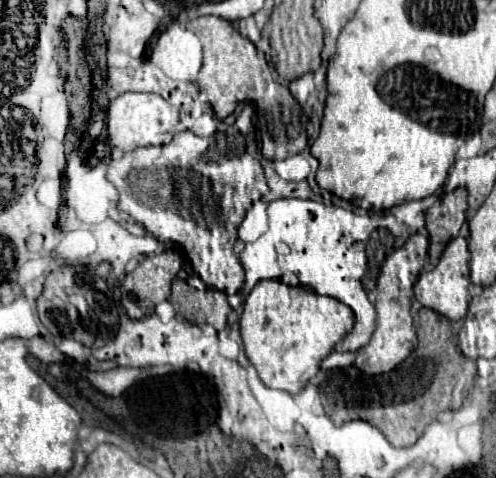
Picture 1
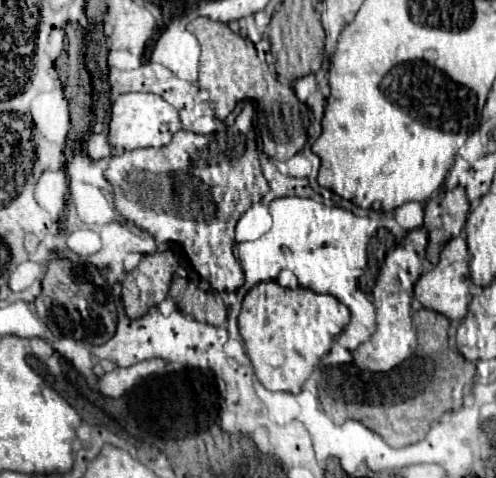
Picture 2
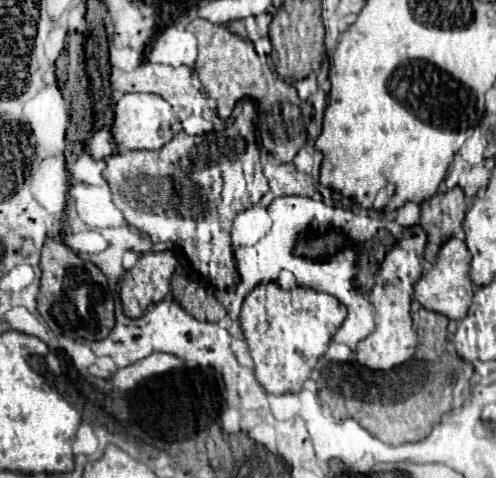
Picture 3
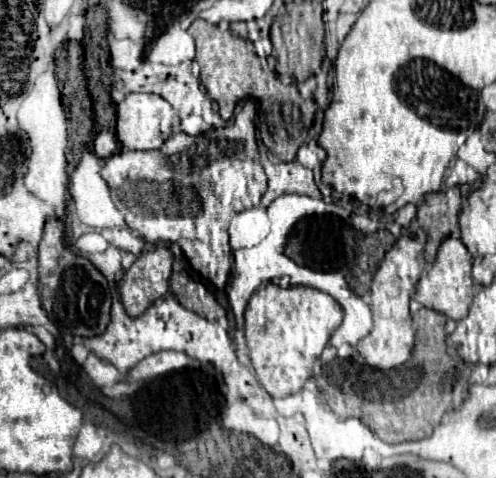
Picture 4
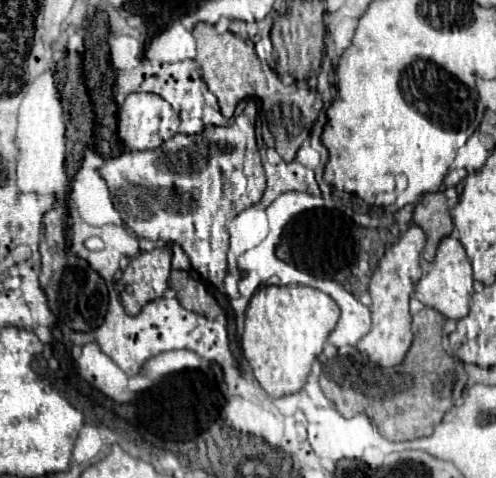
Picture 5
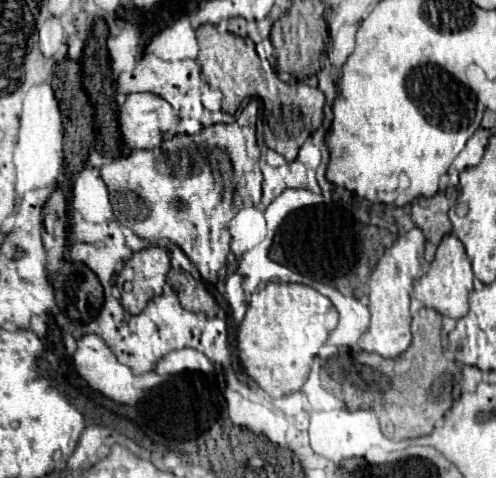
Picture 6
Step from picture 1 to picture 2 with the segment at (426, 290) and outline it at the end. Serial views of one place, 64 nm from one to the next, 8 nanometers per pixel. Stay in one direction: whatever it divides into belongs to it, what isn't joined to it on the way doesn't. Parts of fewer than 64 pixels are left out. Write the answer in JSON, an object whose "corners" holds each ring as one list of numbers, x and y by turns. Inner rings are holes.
{"corners":[[452,238,444,250,440,252,440,262,426,274,420,276,420,280,414,286,414,294,416,300,434,312,444,314,450,320,462,320,468,312,468,304,472,300,470,294,470,272,468,272,468,262,470,262,470,254,466,248,466,240,464,238]]}

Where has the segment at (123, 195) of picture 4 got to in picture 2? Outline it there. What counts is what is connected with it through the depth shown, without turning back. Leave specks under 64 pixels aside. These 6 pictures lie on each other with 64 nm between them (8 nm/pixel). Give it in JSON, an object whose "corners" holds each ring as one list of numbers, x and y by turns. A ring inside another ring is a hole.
{"corners":[[232,128,208,136,180,130,164,148,142,148,112,156,104,172,114,188,118,212,148,232,158,244,180,244,196,272,218,292,234,292,244,284,242,268,232,252,236,220,248,208,244,170,250,166,242,162,244,144,240,142,244,142,244,138],[206,192,210,192,216,202,222,202,218,204,222,210,214,212,212,224,206,220,204,210]]}

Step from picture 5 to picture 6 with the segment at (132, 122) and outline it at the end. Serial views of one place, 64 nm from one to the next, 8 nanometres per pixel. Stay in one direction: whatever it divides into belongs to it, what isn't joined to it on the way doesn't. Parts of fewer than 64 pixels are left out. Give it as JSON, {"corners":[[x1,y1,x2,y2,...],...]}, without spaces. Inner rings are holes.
{"corners":[[128,94,124,106,120,108,120,132,126,144,138,150,160,146,166,138,166,132,162,132,160,112,174,110,156,94]]}

